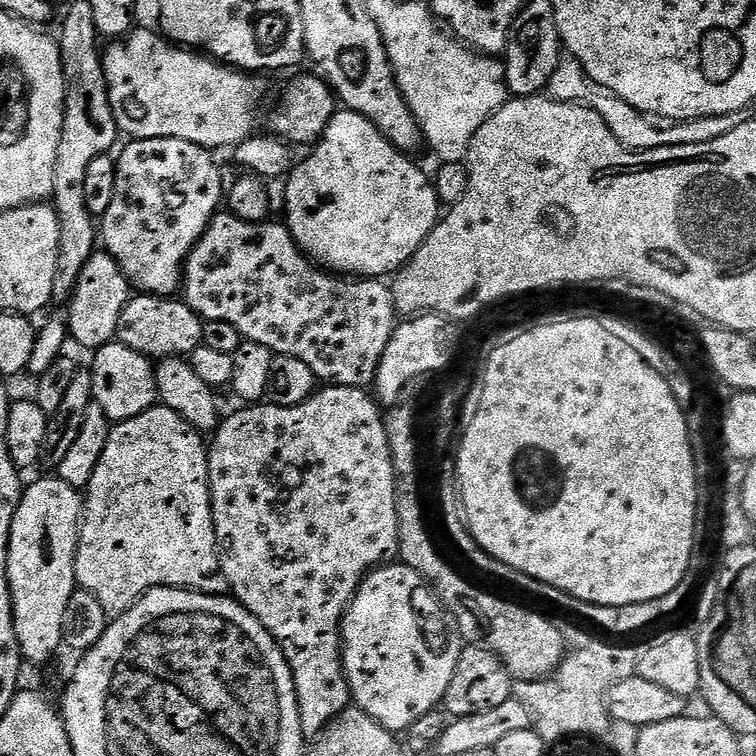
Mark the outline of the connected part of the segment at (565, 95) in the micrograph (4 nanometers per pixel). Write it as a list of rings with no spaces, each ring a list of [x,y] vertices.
[[[567,54],[561,55],[558,70],[554,70],[553,76],[550,77],[546,92],[554,100],[561,100],[567,104],[587,104],[588,107],[593,108],[604,119],[606,126],[620,145],[624,148],[631,148],[634,152],[645,152],[651,148],[665,148],[668,144],[670,146],[694,146],[702,142],[714,142],[714,138],[722,138],[722,134],[730,134],[730,130],[735,130],[737,126],[742,126],[742,122],[750,119],[749,113],[742,111],[734,114],[722,114],[714,118],[682,120],[661,126],[645,116],[644,113],[634,110],[634,106],[622,102],[622,98],[603,90],[597,90],[584,73],[584,67],[573,56]]]

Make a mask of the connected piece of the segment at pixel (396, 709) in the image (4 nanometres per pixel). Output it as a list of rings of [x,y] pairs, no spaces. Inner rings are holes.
[[[388,562],[372,569],[360,583],[360,588],[344,611],[340,630],[344,653],[344,673],[352,691],[355,707],[377,720],[393,734],[404,734],[422,714],[433,711],[443,701],[446,686],[454,678],[454,666],[458,666],[462,637],[460,627],[452,613],[444,607],[439,595],[403,562]]]

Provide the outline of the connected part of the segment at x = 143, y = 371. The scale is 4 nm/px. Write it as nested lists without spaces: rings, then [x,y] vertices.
[[[119,342],[95,349],[93,356],[96,357],[90,365],[92,399],[98,406],[102,406],[102,414],[106,414],[109,422],[129,420],[157,403],[156,369],[147,356]]]

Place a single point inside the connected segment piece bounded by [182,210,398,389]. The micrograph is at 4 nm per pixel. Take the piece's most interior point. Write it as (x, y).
(254, 276)

